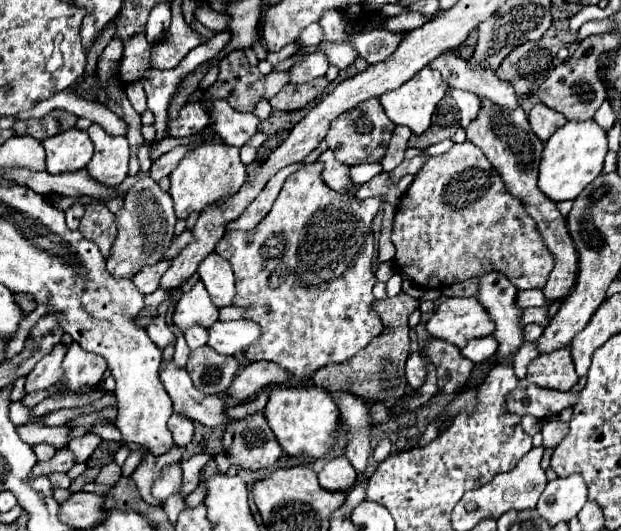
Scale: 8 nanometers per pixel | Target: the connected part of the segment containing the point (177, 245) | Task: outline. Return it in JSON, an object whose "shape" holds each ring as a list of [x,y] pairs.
{"shape":[[[185,230],[181,236],[175,236],[175,240],[171,242],[171,246],[167,248],[167,252],[165,252],[163,256],[167,256],[167,258],[173,260],[173,258],[175,258],[175,256],[177,256],[177,254],[179,254],[179,252],[181,252],[181,250],[191,242],[191,240],[193,240],[191,230]]]}

